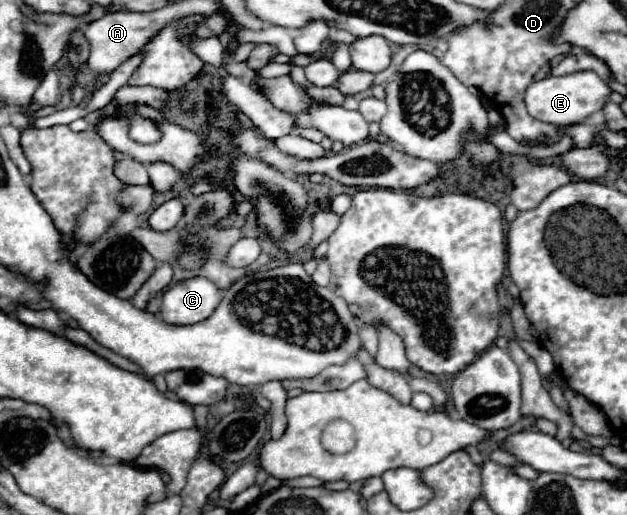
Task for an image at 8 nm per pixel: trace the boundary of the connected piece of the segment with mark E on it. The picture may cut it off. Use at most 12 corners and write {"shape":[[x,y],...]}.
{"shape":[[595,72],[547,76],[527,112],[553,126],[583,122],[611,88]]}

